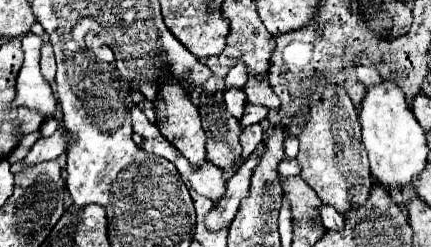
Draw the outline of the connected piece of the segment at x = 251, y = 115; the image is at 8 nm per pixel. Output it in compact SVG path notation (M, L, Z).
M246 104L246 110L244 110L244 116L240 118L240 124L246 128L250 124L260 124L262 120L268 118L268 108L266 106L252 106L252 104Z

